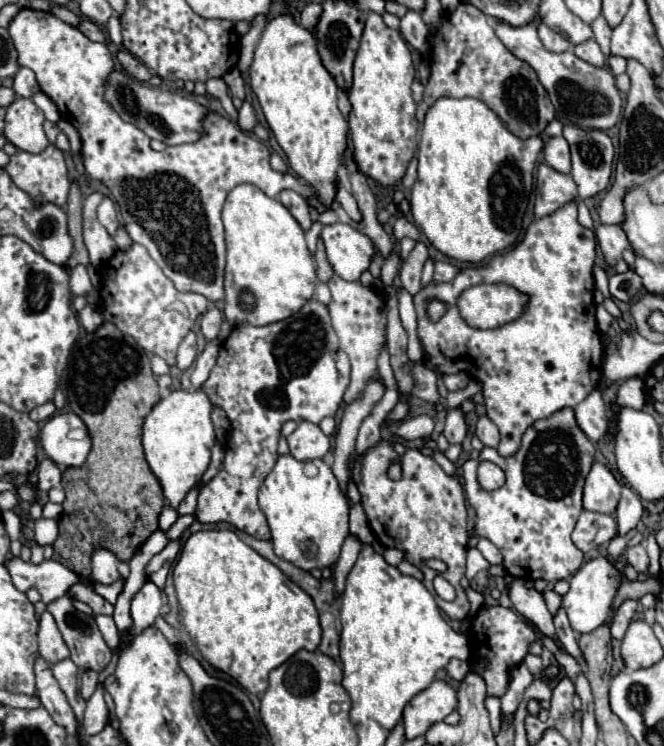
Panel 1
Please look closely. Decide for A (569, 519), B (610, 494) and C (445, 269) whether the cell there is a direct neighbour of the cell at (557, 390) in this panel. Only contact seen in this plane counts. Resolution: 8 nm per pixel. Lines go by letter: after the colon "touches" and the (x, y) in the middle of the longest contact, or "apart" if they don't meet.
A: touches (528, 427)
B: apart
C: touches (447, 281)

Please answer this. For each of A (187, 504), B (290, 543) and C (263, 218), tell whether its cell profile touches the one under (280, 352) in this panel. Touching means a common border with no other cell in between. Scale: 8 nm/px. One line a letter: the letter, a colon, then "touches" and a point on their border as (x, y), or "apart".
A: touches (196, 500)
B: touches (258, 501)
C: touches (274, 321)

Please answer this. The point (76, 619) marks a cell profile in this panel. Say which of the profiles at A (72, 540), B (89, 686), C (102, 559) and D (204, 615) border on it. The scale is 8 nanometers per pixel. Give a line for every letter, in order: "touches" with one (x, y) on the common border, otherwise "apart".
A: apart
B: touches (91, 669)
C: apart
D: apart

